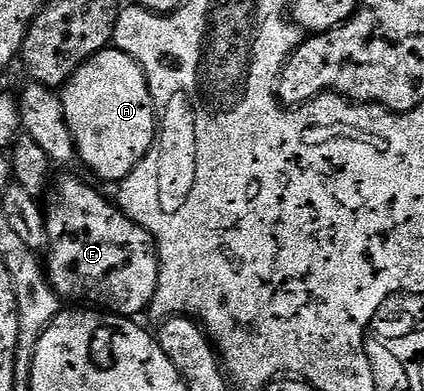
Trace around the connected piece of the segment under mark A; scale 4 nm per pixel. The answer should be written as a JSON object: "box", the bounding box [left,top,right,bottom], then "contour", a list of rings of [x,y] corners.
{"box":[61,46,157,182],"contour":[[[108,46],[83,63],[68,78],[61,89],[65,122],[69,126],[71,136],[75,139],[75,150],[78,159],[103,180],[122,182],[132,170],[145,158],[151,148],[157,131],[157,113],[155,100],[147,88],[147,79],[141,66],[129,54],[120,48]]]}

